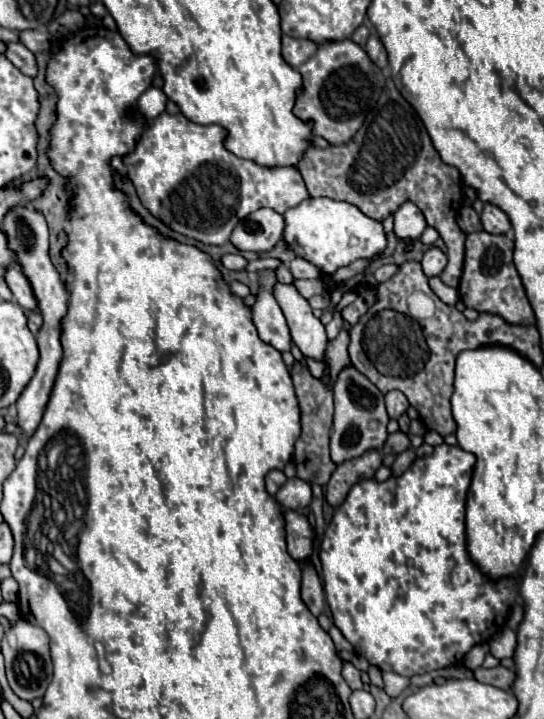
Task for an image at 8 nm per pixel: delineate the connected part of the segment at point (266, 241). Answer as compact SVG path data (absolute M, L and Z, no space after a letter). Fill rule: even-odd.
M260 208L240 220L230 236L230 242L238 250L268 252L282 238L284 220L272 208Z

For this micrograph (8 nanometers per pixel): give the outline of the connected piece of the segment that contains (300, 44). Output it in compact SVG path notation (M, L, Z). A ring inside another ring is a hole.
M282 36L282 56L284 60L294 66L294 68L300 68L310 56L314 56L314 52L318 50L318 46L312 42L312 40L298 40L298 38L292 38L292 36Z

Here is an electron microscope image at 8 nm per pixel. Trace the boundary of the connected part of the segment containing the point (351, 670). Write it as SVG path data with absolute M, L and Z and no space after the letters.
M344 662L344 670L342 670L342 676L344 680L348 682L348 686L352 690L360 690L362 688L362 680L360 680L360 672L350 664L350 662Z

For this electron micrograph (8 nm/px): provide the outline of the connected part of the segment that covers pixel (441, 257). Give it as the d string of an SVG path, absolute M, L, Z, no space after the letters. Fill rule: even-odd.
M434 246L428 248L424 258L422 258L422 268L424 268L424 274L428 278L440 276L444 272L444 268L446 268L446 254L442 250L434 248Z

